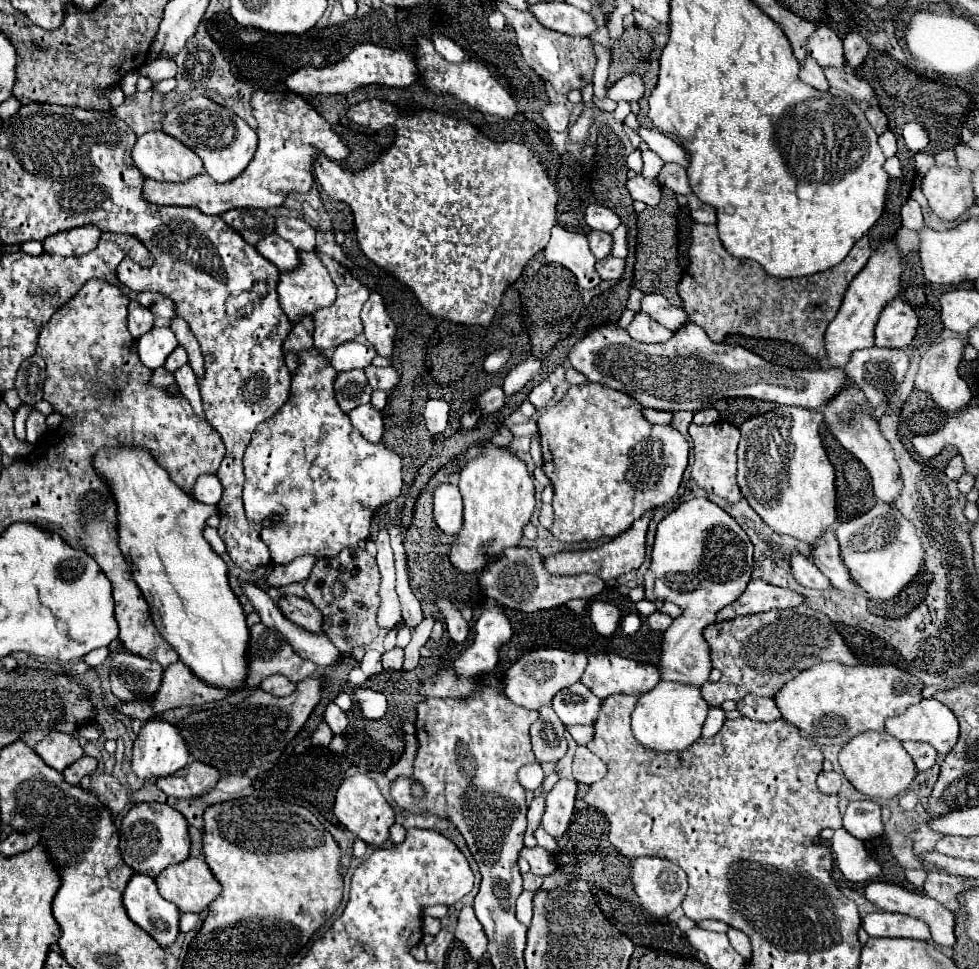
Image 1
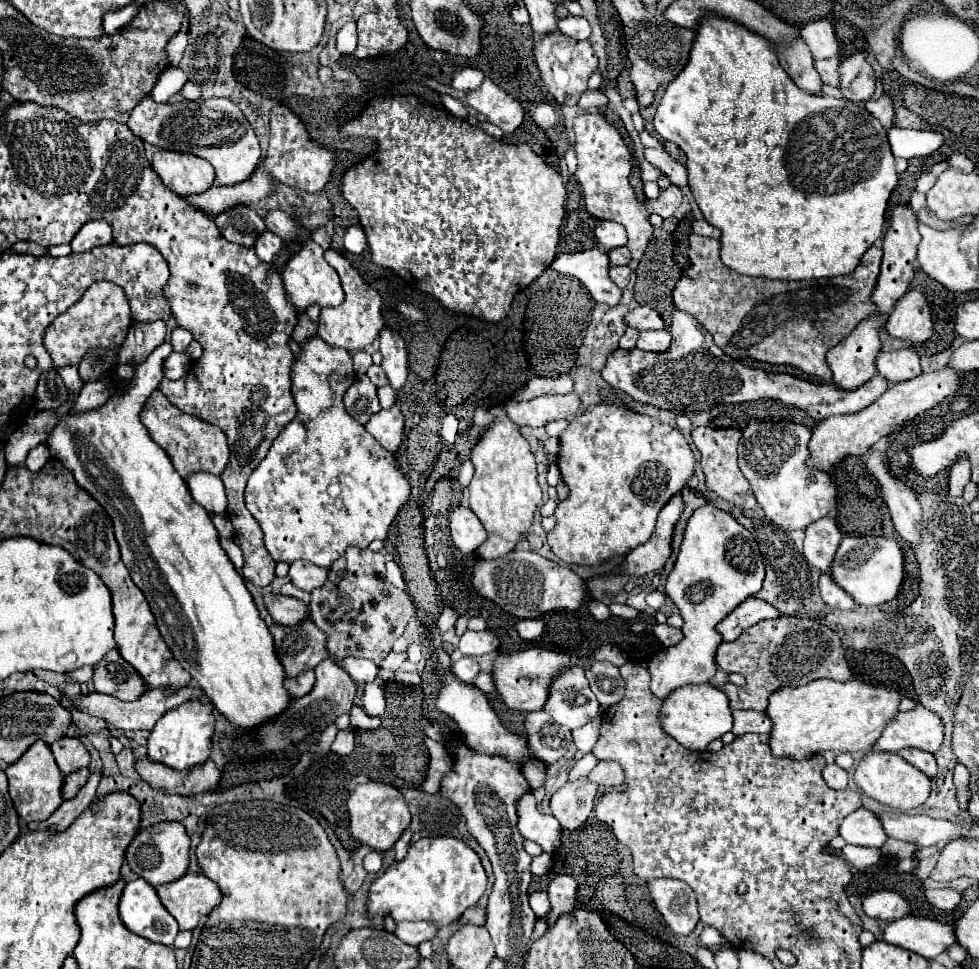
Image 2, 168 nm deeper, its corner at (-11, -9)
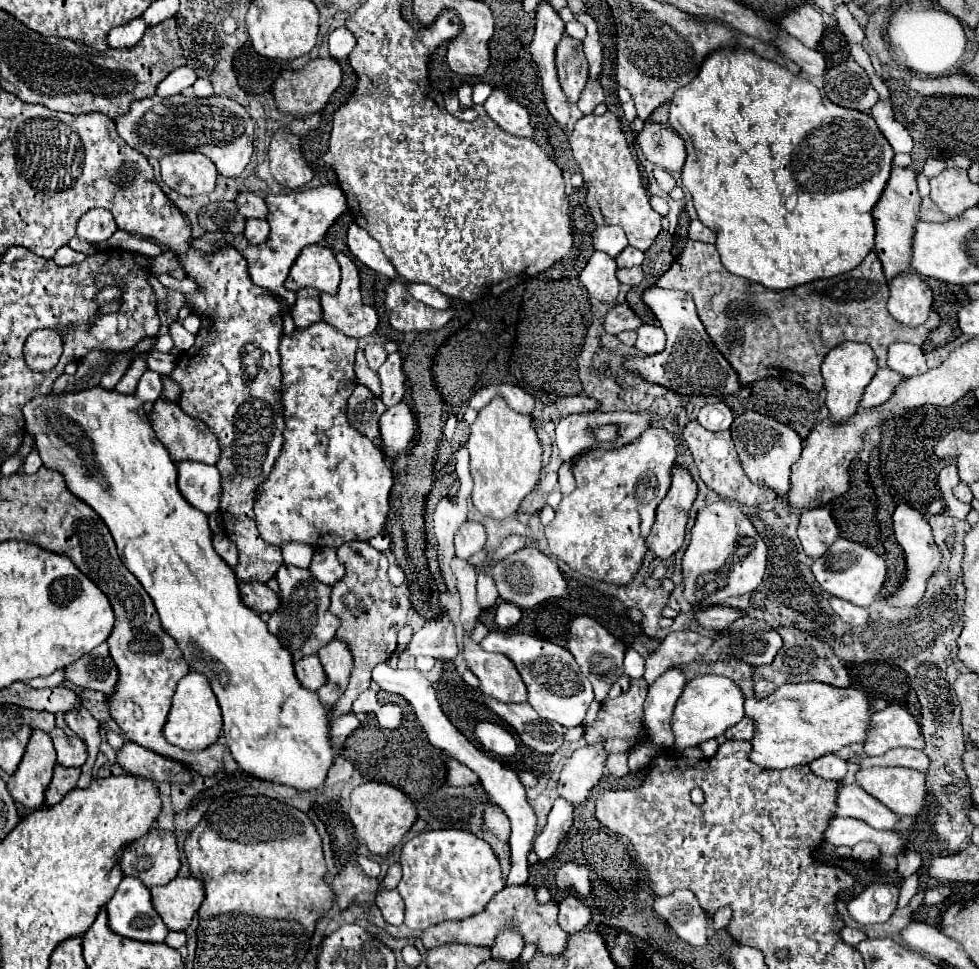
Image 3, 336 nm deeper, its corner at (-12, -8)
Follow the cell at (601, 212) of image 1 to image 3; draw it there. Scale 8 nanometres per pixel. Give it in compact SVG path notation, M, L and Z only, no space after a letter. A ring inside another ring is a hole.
M601 225L595 229L593 245L595 249L605 251L607 255L615 257L627 247L627 237L625 237L625 231L617 225Z

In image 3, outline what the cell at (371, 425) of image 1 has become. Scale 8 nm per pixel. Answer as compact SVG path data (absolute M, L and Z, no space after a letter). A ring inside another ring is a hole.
M405 403L389 407L379 419L379 429L381 443L387 453L399 453L409 449L415 437L415 419L411 415L411 409Z

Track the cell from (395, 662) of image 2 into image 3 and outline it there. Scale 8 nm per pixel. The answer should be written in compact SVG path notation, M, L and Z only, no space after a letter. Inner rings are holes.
M447 613L439 619L433 619L419 629L413 639L407 643L403 653L417 657L417 655L431 655L435 659L453 659L453 649L459 649L455 643L453 623L449 621Z

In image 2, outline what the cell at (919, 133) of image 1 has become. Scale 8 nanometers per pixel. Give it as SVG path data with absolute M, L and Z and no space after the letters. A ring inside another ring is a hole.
M888 128L888 140L892 146L894 158L912 158L928 156L938 150L944 142L938 132L914 129Z

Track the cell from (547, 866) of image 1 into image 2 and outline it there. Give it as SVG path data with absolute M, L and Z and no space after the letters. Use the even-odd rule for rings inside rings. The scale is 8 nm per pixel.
M560 874L556 876L550 886L548 886L548 896L552 902L552 912L550 912L550 920L548 920L548 928L554 926L554 922L562 916L562 914L570 914L576 910L576 880L572 876Z

